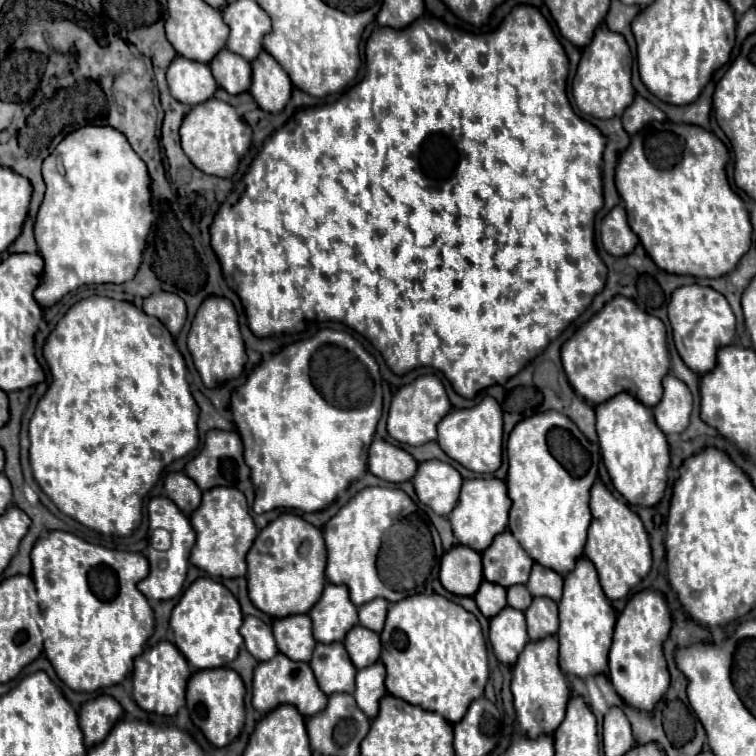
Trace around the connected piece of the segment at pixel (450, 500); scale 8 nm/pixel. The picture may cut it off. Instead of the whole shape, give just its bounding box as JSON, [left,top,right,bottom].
[413,459,463,515]

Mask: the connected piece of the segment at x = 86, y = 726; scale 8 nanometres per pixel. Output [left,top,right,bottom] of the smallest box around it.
[79,695,121,749]

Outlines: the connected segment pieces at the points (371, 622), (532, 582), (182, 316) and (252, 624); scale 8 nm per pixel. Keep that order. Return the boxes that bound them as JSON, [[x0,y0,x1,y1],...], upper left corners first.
[[359,599,389,633],[527,563,563,603],[143,291,187,335],[241,617,279,661]]

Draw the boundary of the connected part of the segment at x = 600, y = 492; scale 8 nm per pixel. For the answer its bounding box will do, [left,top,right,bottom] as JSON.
[585,481,651,599]

